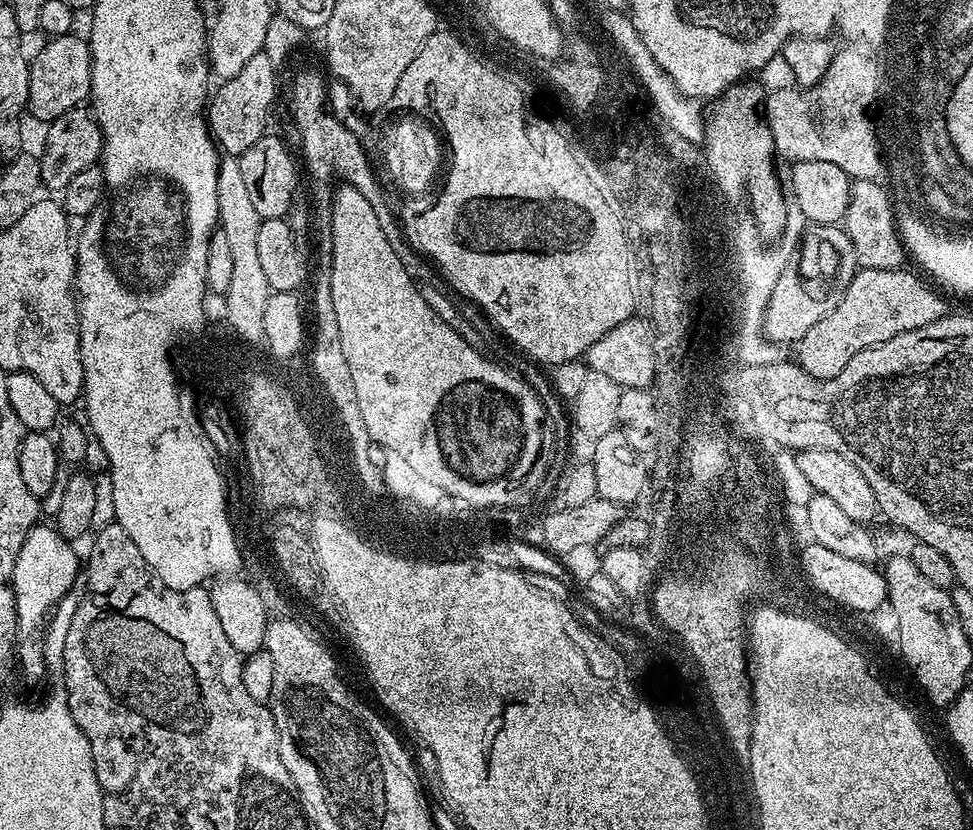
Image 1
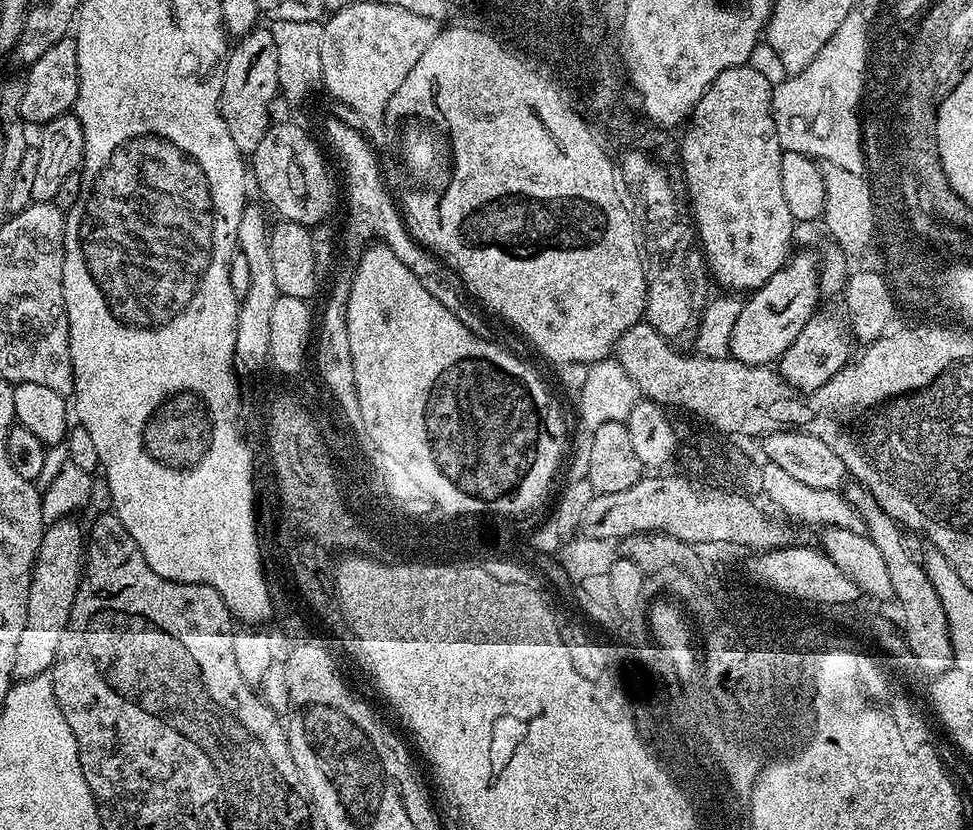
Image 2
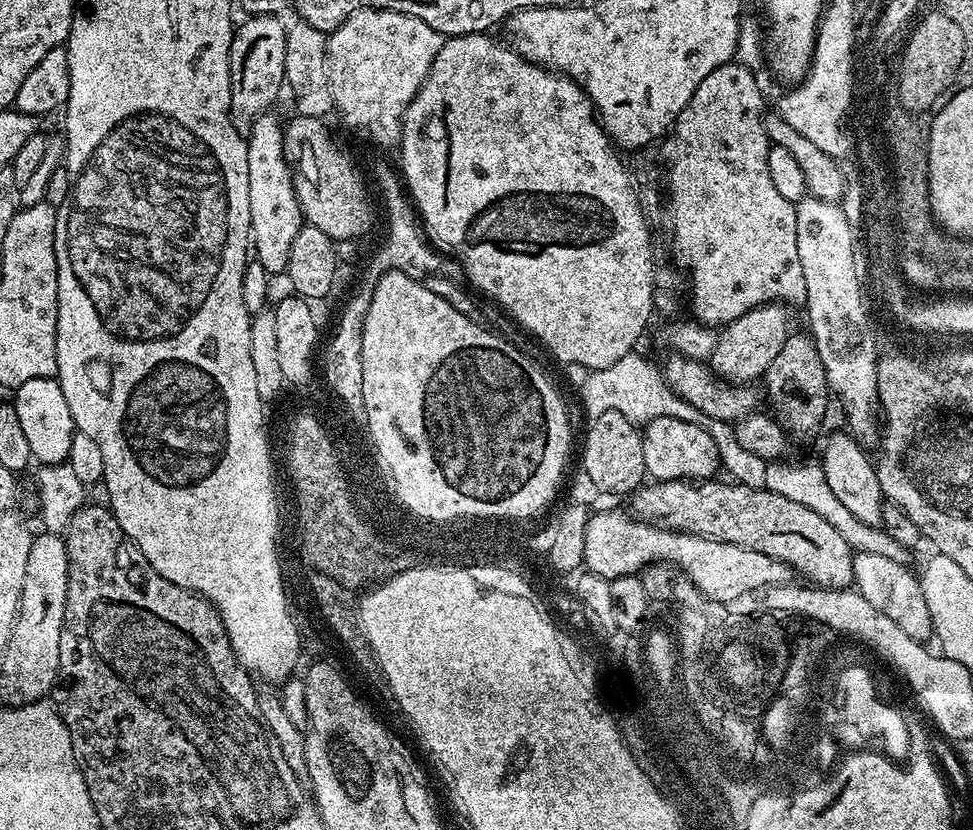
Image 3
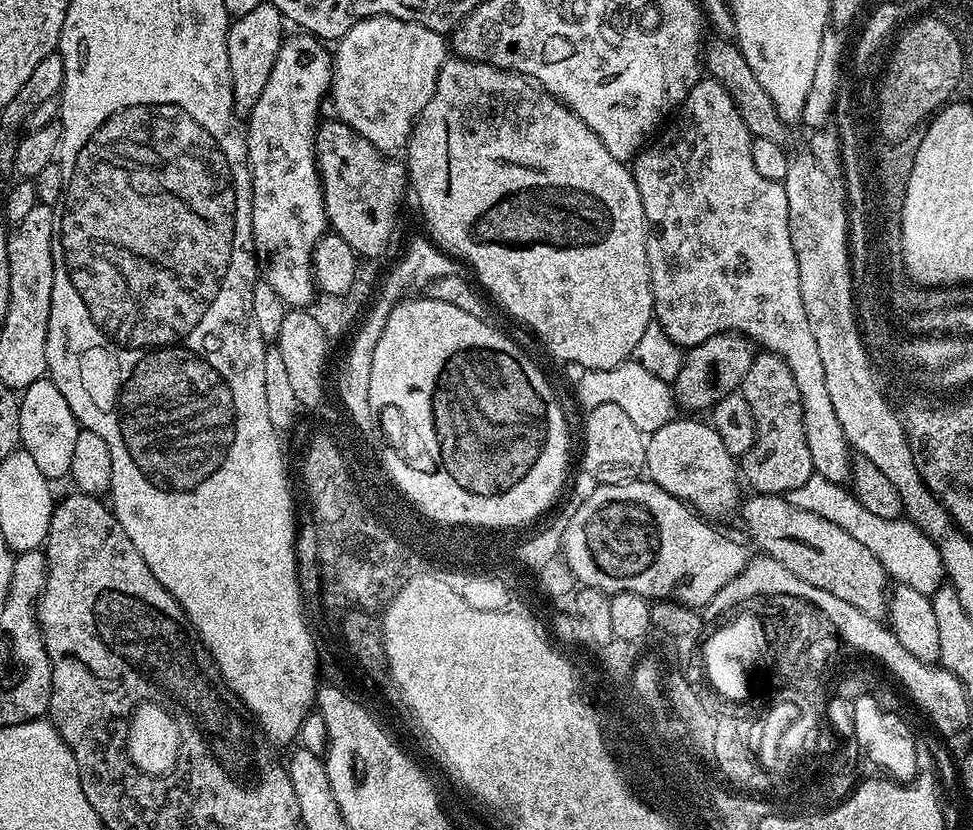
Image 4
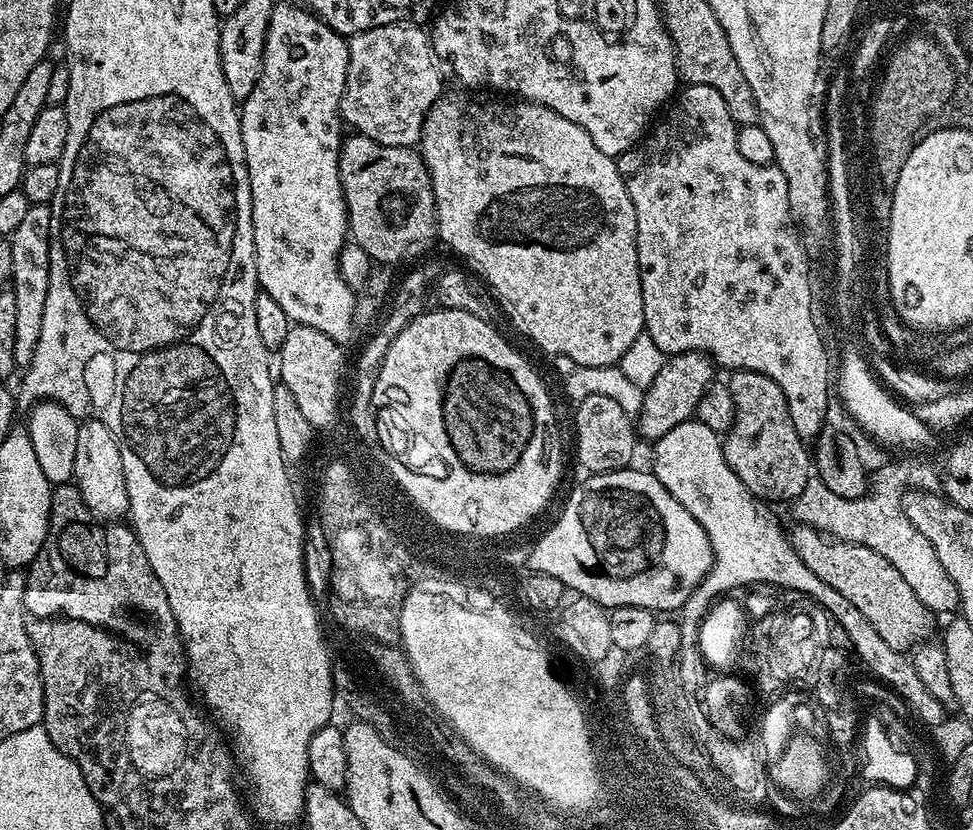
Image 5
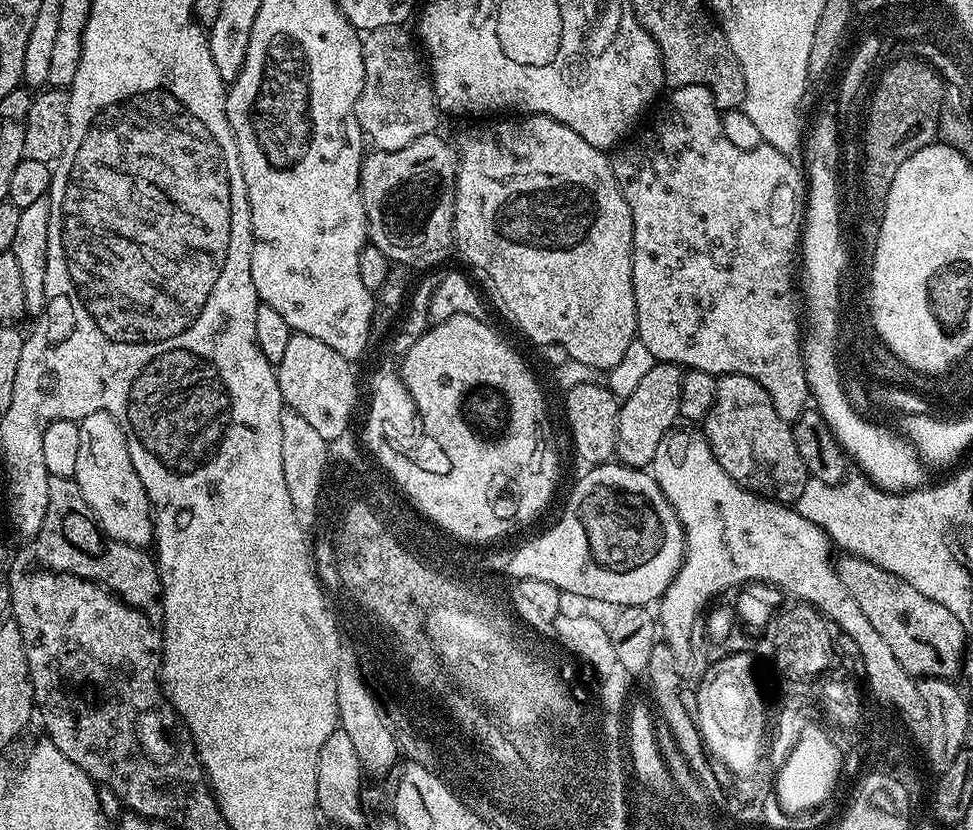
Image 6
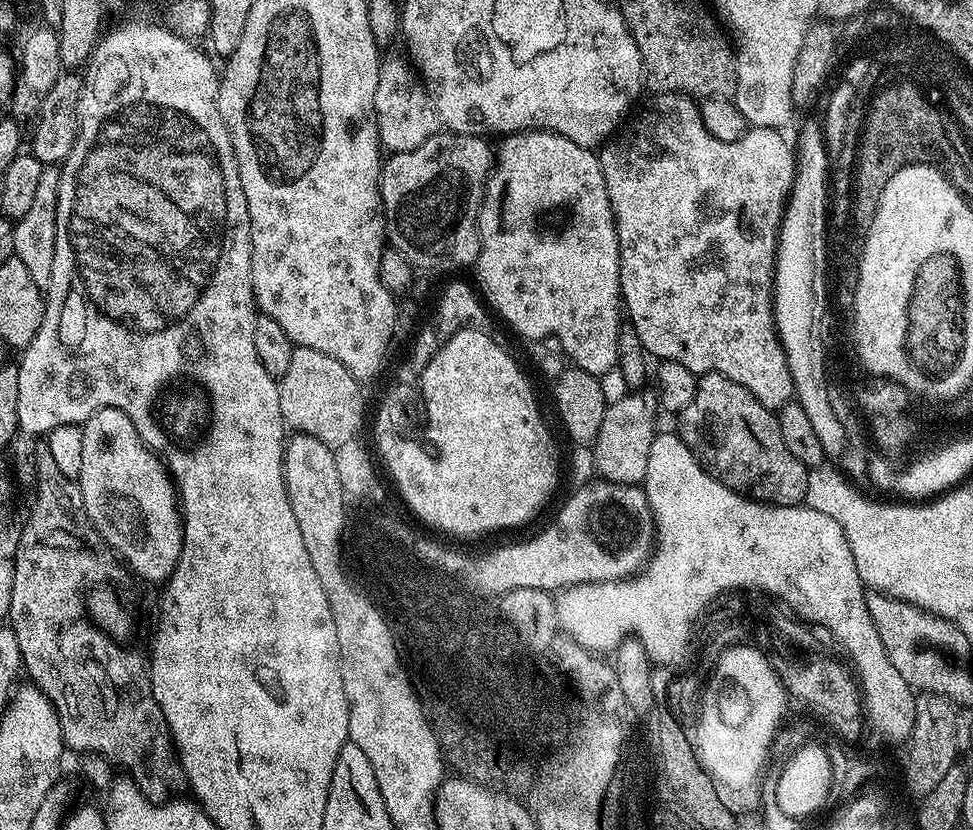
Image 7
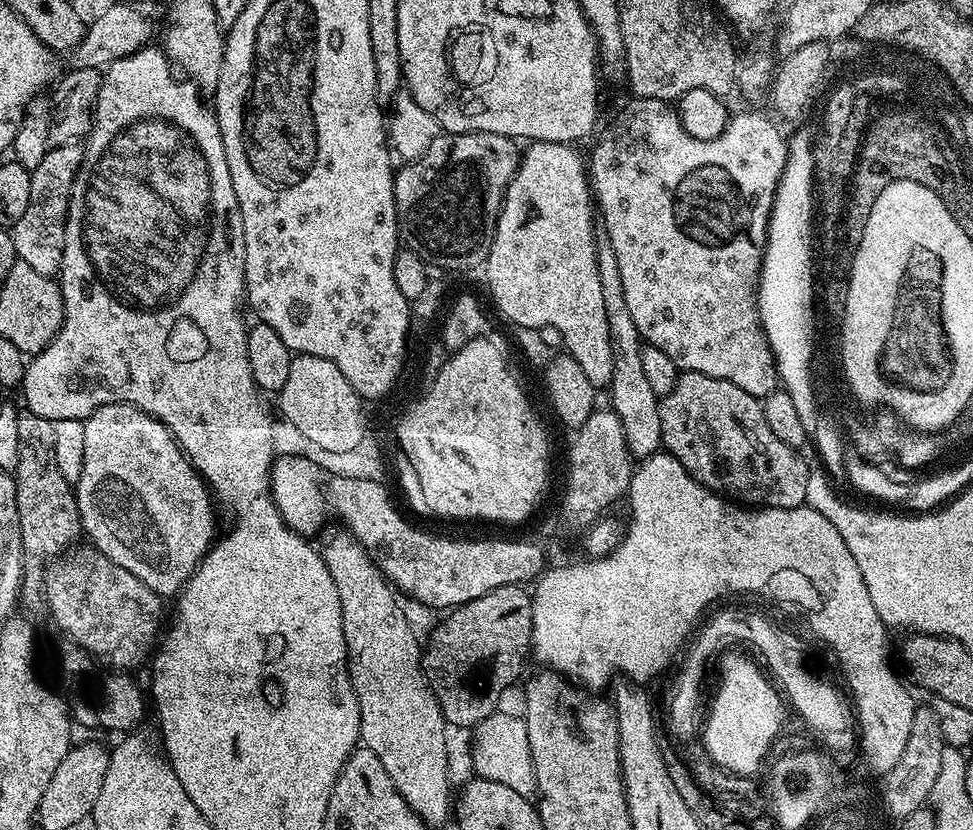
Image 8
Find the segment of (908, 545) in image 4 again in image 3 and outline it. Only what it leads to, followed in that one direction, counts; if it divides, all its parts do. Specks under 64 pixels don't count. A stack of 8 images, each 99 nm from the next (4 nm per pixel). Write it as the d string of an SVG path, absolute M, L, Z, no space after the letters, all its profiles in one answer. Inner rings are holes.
M769 462L766 466L766 488L769 492L782 494L782 498L790 498L790 502L798 502L806 506L806 510L814 510L814 514L826 518L826 522L830 522L830 526L834 526L834 530L838 530L838 534L842 534L842 538L846 538L846 542L856 552L880 554L903 565L909 563L909 549L905 545L898 543L883 527L874 528L866 526L866 522L858 522L858 518L854 518L854 514L850 514L850 510L846 510L838 498L834 498L830 486L826 486L826 478L819 463L800 464L797 468L783 468L782 465L780 462Z

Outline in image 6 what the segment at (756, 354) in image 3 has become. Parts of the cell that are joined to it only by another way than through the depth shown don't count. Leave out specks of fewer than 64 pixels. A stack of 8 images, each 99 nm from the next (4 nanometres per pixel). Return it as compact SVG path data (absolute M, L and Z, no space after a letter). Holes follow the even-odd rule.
M656 362L634 392L622 400L620 413L616 419L616 455L619 463L629 468L647 469L654 458L654 450L658 450L658 442L667 432L673 431L674 425L680 420L680 395L682 394L682 369L679 364Z

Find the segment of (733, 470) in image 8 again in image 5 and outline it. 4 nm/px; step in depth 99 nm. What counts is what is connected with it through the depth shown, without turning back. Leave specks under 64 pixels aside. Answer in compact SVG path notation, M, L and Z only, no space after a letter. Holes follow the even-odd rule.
M733 371L726 383L734 398L734 422L723 437L724 457L742 478L742 486L765 502L785 500L791 502L806 490L810 478L810 448L794 430L794 418L790 418L790 406L786 406L786 394L774 378L757 372Z

